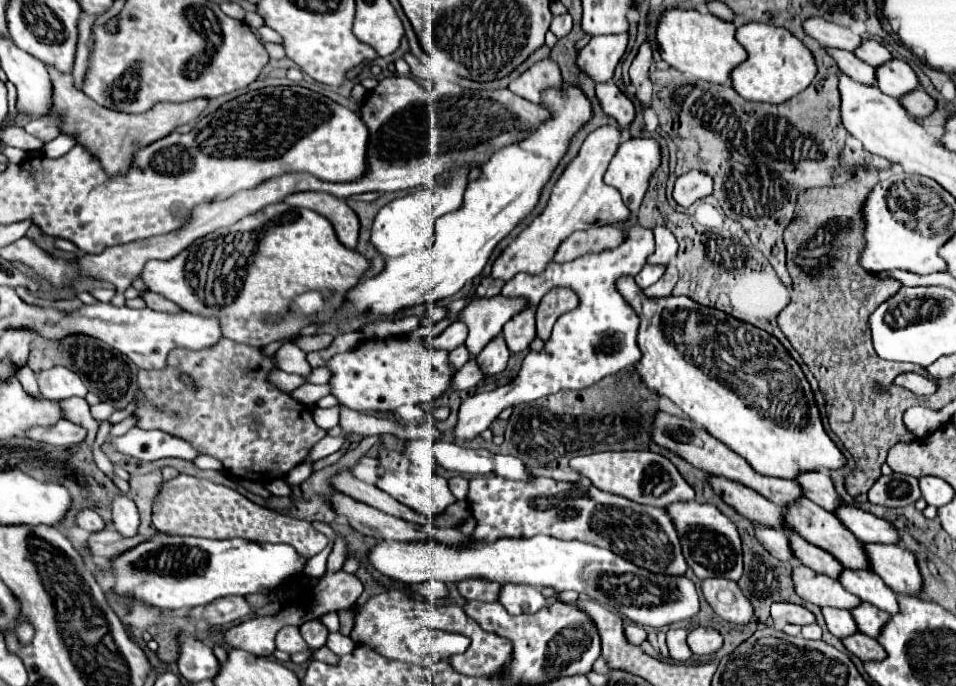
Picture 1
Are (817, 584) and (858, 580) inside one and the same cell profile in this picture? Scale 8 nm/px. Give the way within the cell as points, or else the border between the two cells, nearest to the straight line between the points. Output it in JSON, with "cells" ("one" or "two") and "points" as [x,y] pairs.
{"cells":"two","points":[[838,580],[839,583],[841,583],[841,585],[843,585],[843,587],[849,593],[852,593],[853,595],[859,597],[859,599],[862,602]]}

